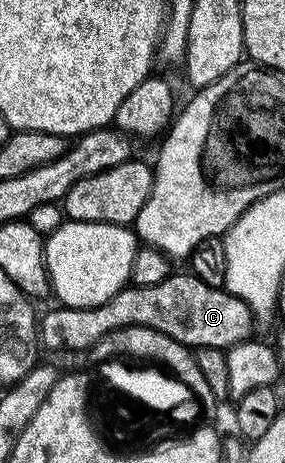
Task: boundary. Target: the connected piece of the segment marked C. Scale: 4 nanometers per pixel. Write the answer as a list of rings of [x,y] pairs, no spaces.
[[[171,274],[157,286],[127,286],[121,288],[108,302],[91,308],[54,306],[51,312],[41,313],[37,321],[38,342],[43,349],[58,348],[63,344],[74,352],[85,353],[104,334],[128,326],[148,326],[187,344],[191,350],[200,348],[231,348],[251,339],[255,313],[240,298],[226,291],[225,287],[213,288],[200,282],[193,274]]]

